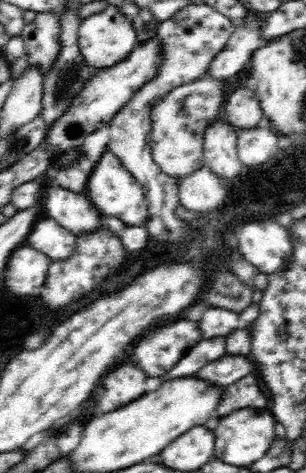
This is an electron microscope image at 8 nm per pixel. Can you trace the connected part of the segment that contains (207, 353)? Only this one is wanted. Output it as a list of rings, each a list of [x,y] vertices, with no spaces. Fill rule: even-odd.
[[[227,336],[203,339],[189,353],[186,352],[185,357],[169,373],[166,372],[161,379],[196,375],[207,363],[217,361],[225,354],[227,354]]]

